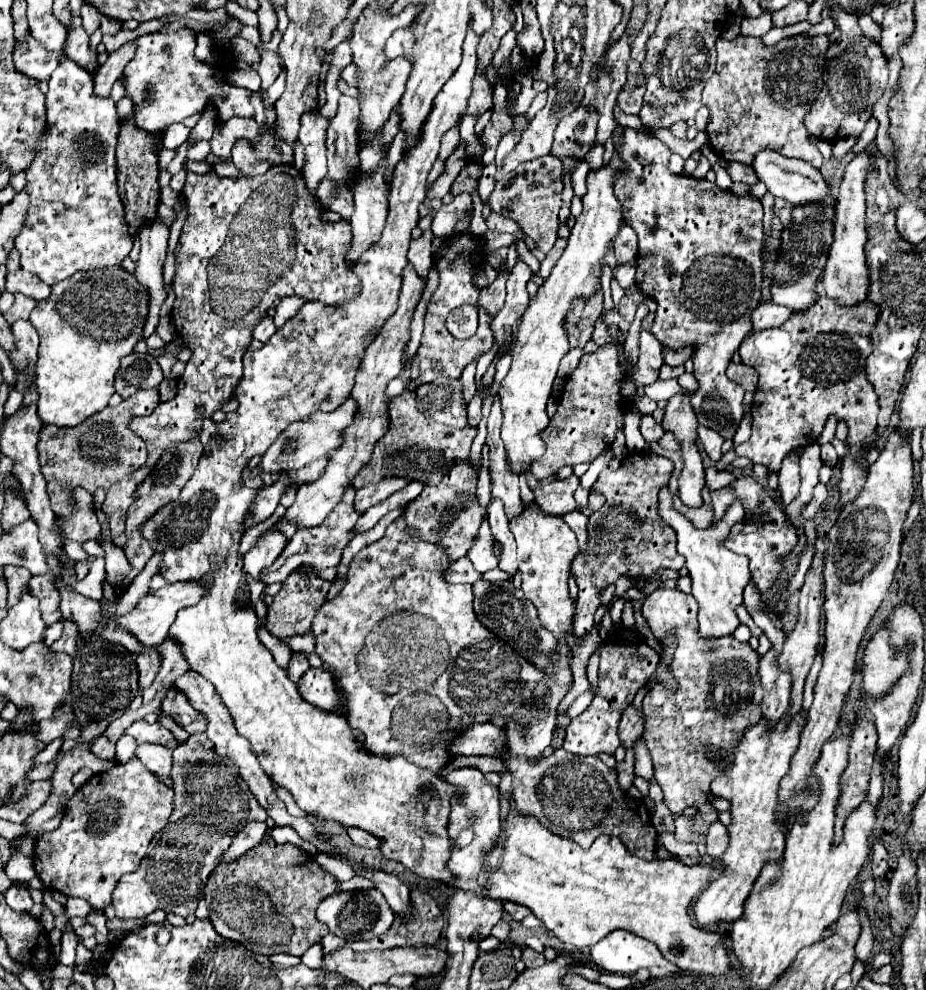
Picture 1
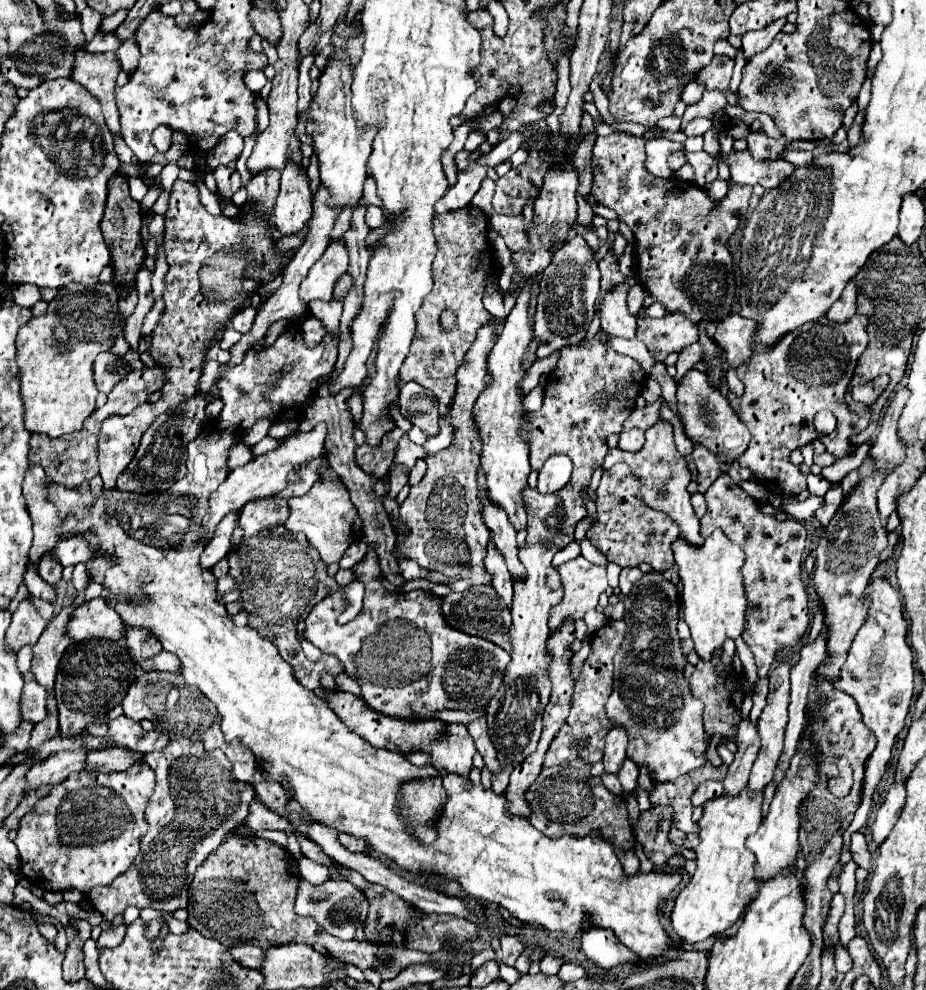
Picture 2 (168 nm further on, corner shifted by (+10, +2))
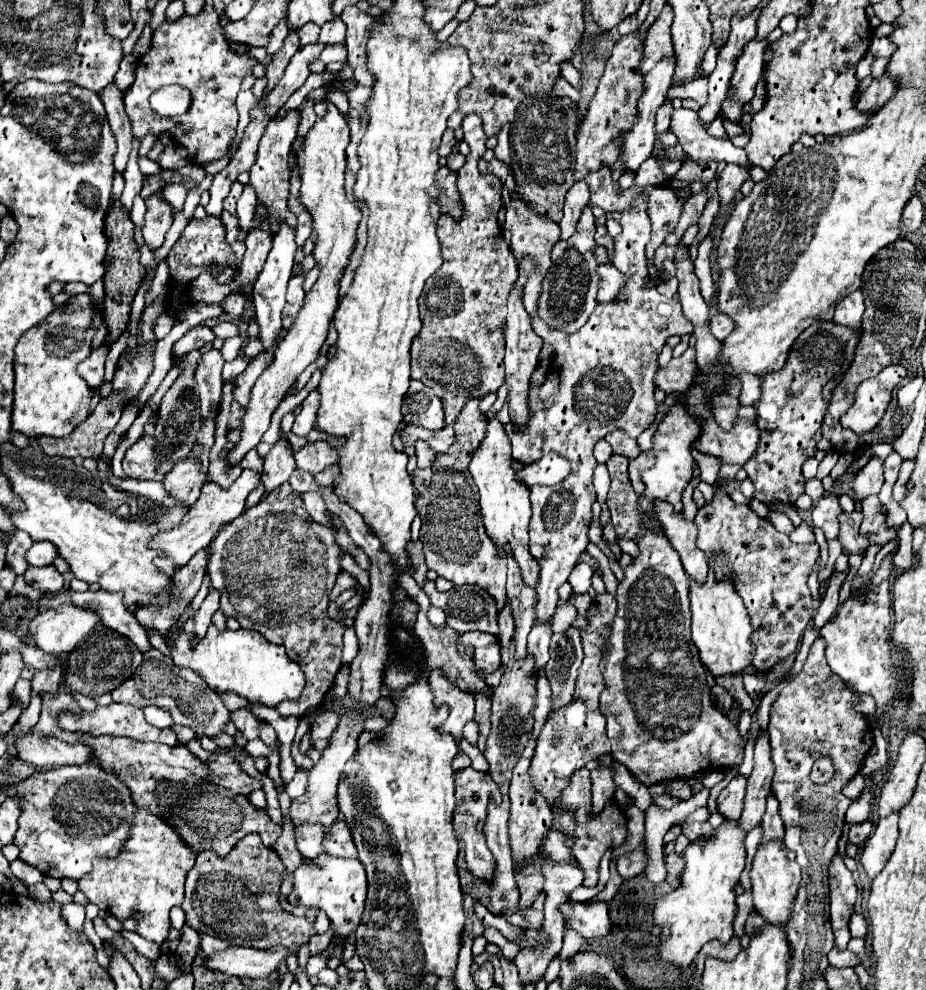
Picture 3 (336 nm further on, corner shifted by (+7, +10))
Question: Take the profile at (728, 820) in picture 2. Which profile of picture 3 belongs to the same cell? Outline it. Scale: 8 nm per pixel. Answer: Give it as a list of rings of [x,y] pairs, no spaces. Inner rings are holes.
[[[725,820],[723,826],[715,830],[711,840],[699,840],[697,844],[689,844],[681,858],[685,860],[685,870],[681,874],[681,886],[671,894],[657,898],[653,904],[653,922],[661,928],[661,942],[659,942],[659,960],[677,968],[687,968],[709,940],[719,940],[727,944],[733,938],[733,918],[737,914],[735,906],[735,892],[733,886],[739,882],[739,876],[745,868],[745,848],[743,848],[745,832],[741,830],[739,822]]]

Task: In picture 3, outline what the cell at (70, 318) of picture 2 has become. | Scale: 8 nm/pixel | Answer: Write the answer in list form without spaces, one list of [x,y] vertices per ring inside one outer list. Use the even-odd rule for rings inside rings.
[[[79,294],[71,302],[65,304],[63,312],[55,310],[43,320],[41,324],[33,326],[25,332],[17,346],[15,346],[15,398],[13,398],[13,414],[11,414],[11,428],[15,432],[25,434],[27,438],[41,438],[41,436],[67,436],[79,424],[83,424],[91,412],[91,390],[85,380],[77,374],[77,364],[89,356],[91,340],[95,330],[103,326],[101,306],[95,308],[91,304],[89,294]]]

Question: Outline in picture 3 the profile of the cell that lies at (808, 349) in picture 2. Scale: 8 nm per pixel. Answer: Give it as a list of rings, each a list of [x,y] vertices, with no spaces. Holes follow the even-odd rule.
[[[835,322],[811,324],[795,342],[787,364],[781,372],[767,374],[761,384],[761,400],[755,404],[757,428],[761,432],[759,448],[753,460],[745,464],[747,476],[755,486],[753,498],[763,504],[791,504],[803,494],[806,479],[801,466],[807,458],[817,454],[815,432],[819,430],[821,418],[827,412],[821,388],[833,378],[849,368],[853,362],[853,352],[857,348],[859,336]]]

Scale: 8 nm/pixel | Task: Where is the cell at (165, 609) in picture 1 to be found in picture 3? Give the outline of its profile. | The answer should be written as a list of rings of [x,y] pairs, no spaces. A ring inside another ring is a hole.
[[[73,604],[49,608],[37,614],[29,624],[29,634],[37,648],[51,656],[69,654],[93,628],[101,624],[91,610]]]

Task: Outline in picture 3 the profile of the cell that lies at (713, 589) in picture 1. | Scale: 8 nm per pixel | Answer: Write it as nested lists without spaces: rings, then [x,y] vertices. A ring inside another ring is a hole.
[[[709,572],[705,584],[693,582],[689,588],[691,596],[691,612],[693,612],[693,626],[691,638],[699,650],[699,658],[709,670],[713,678],[739,674],[743,668],[751,666],[753,644],[751,644],[751,620],[743,606],[741,596],[737,596],[733,584],[729,580],[715,582],[715,574]]]

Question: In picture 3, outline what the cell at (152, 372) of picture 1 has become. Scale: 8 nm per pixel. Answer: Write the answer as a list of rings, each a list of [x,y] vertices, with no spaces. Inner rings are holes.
[[[99,346],[97,350],[93,350],[79,366],[77,372],[79,376],[91,386],[99,386],[103,382],[103,366],[105,366],[105,356],[107,356],[109,348],[107,346]]]

